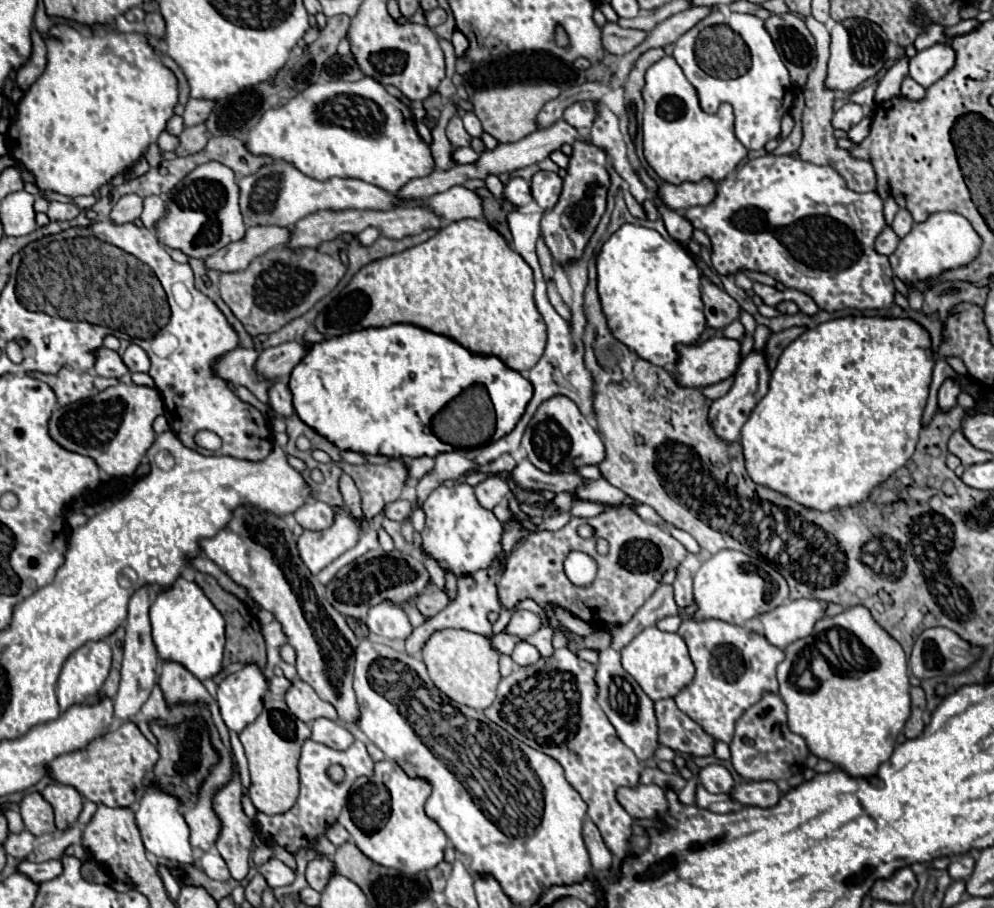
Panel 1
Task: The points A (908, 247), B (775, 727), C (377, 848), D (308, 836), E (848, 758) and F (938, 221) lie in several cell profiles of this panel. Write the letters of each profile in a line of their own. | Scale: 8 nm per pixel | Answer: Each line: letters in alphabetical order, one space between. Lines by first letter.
A F
B
C
D
E

